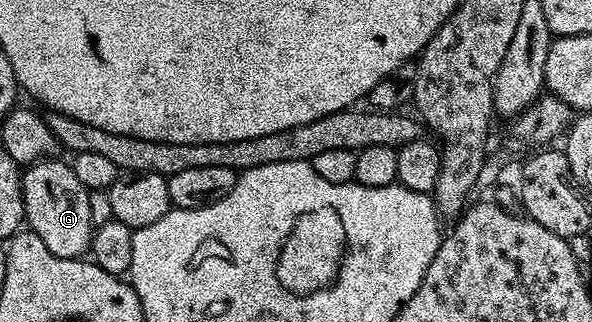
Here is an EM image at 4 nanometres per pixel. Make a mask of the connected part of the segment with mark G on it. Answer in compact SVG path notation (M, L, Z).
M61 160L36 161L22 172L21 194L25 204L25 221L32 233L39 235L39 239L43 239L43 243L47 243L47 251L51 251L51 255L80 258L90 252L93 243L95 226L91 223L90 190L85 189L83 183L79 183L72 164L68 160Z

